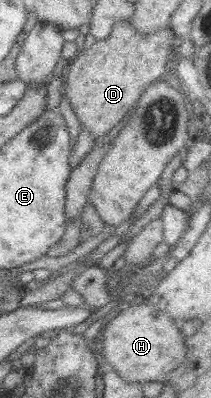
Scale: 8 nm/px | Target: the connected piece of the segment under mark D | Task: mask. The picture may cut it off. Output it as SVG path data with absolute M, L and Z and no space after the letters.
M130 20L116 23L106 39L96 40L89 48L79 50L70 61L70 71L66 75L65 98L68 99L80 123L88 129L95 140L120 123L131 107L135 106L142 93L152 84L152 81L156 81L164 73L162 67L170 61L168 51L176 40L170 33L171 28L168 27L142 35L135 30Z

